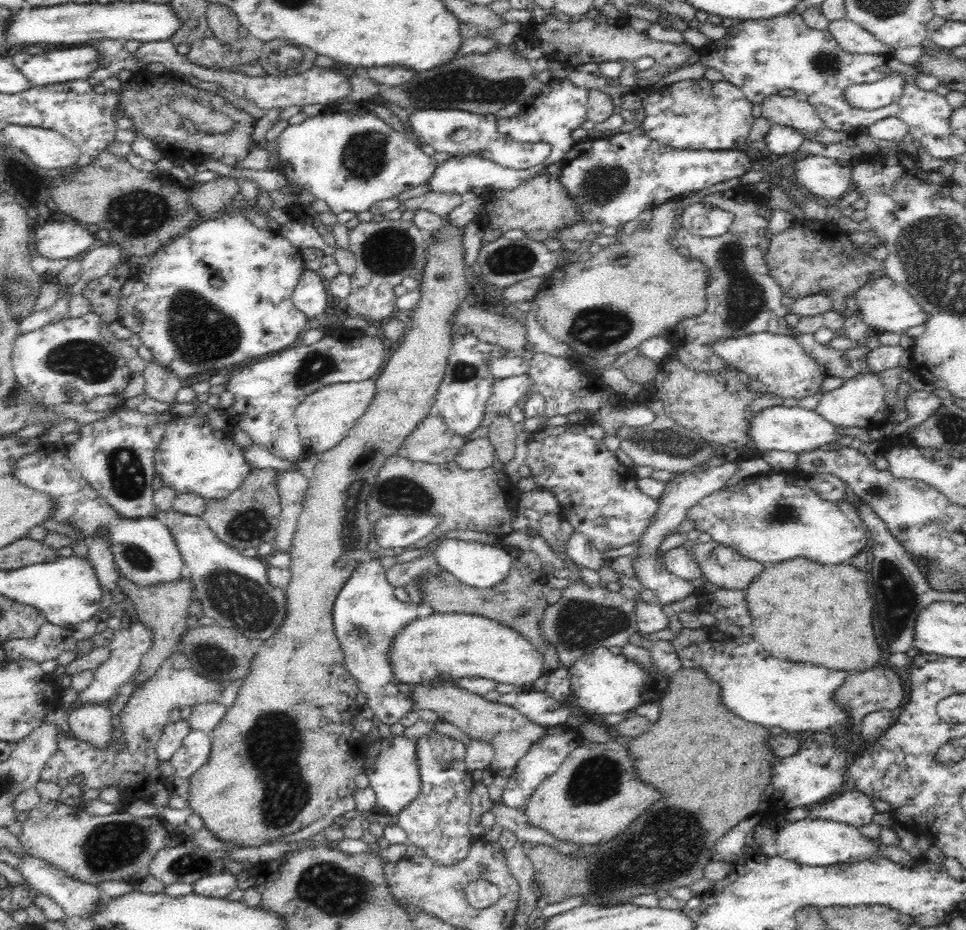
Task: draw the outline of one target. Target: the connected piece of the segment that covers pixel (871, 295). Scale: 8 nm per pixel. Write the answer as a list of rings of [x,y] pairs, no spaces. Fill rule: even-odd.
[[[888,275],[870,280],[868,284],[864,284],[862,288],[856,290],[856,294],[853,295],[858,305],[860,312],[854,316],[859,316],[864,320],[872,330],[876,330],[878,333],[883,332],[895,332],[902,335],[912,328],[912,326],[920,326],[928,321],[929,315],[923,310],[923,308],[917,303],[917,300],[902,286],[897,285]]]

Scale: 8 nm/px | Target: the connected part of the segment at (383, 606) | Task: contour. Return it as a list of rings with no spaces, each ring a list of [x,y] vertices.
[[[380,560],[365,561],[350,576],[350,579],[344,584],[342,591],[338,594],[334,602],[332,618],[334,621],[334,630],[336,638],[345,657],[345,666],[349,673],[357,680],[359,691],[367,696],[367,704],[372,708],[374,714],[380,718],[380,722],[389,726],[400,722],[401,718],[407,712],[414,708],[412,701],[412,685],[400,682],[392,671],[390,648],[394,638],[412,622],[418,618],[418,607],[412,602],[400,602],[393,594],[395,588],[386,580],[388,569],[384,568]]]

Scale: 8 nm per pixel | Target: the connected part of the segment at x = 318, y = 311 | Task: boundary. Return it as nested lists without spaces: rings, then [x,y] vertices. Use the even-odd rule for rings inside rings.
[[[306,269],[293,290],[291,301],[308,319],[319,318],[328,308],[328,292],[317,271]]]

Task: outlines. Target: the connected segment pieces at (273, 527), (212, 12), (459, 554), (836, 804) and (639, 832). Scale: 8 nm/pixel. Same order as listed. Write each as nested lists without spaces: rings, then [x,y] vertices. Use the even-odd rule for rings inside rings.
[[[255,468],[246,475],[242,484],[220,500],[208,499],[202,518],[221,542],[238,550],[260,547],[263,543],[273,543],[279,526],[279,514],[282,505],[276,488],[276,476],[280,474],[274,468]]]
[[[210,3],[206,11],[207,25],[214,33],[214,38],[221,44],[234,43],[239,38],[240,23],[232,8],[222,3]]]
[[[444,540],[436,552],[436,562],[457,580],[472,588],[491,588],[506,579],[515,566],[513,550],[504,544],[480,544],[466,540]]]
[[[844,790],[841,795],[826,802],[814,803],[808,808],[807,817],[812,820],[834,820],[860,829],[864,824],[870,824],[876,813],[870,796],[858,790]]]
[[[702,667],[676,671],[666,694],[659,700],[659,708],[658,720],[651,723],[646,732],[630,742],[623,742],[634,755],[637,778],[664,792],[664,802],[656,802],[648,812],[636,818],[636,824],[632,824],[620,840],[602,842],[596,848],[596,854],[590,854],[588,858],[568,858],[545,844],[522,842],[534,867],[536,891],[548,904],[584,895],[588,905],[616,906],[626,904],[633,896],[655,895],[679,886],[690,887],[703,877],[704,867],[713,858],[715,842],[722,835],[755,813],[766,814],[771,810],[765,790],[772,778],[772,766],[781,758],[766,745],[770,731],[767,726],[750,724],[734,716],[720,699],[720,683],[716,679],[708,677]]]

